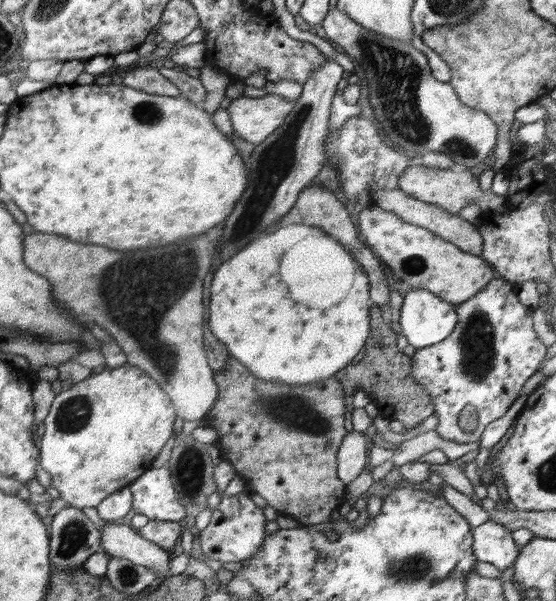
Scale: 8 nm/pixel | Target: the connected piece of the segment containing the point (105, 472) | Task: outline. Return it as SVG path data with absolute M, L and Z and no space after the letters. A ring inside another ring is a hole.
M125 364L118 369L106 369L98 375L92 375L84 379L84 381L78 382L76 385L70 387L70 389L64 390L52 399L51 408L44 418L45 433L40 439L40 465L46 473L52 476L52 486L56 487L59 491L62 499L69 503L70 506L84 509L84 507L96 507L106 496L114 493L114 491L122 489L123 487L130 486L131 483L141 477L144 473L147 473L150 468L153 468L153 461L170 436L174 435L174 421L177 413L173 409L170 399L163 389L148 375L144 374L142 369L133 367L132 365Z

